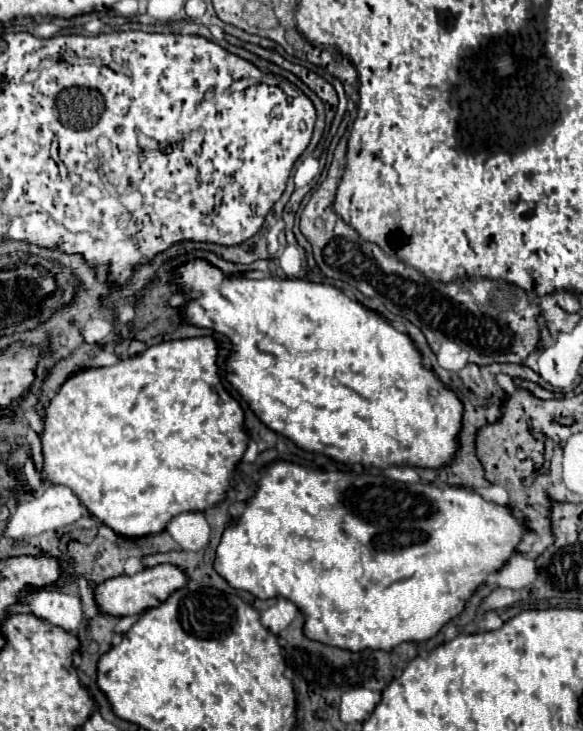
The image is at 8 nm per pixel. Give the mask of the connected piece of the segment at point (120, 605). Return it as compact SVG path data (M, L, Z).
M155 565L149 569L143 569L135 575L119 575L115 579L103 581L95 589L95 603L101 613L113 615L113 617L125 617L125 615L139 615L141 611L149 607L157 607L161 601L165 601L175 589L183 587L187 581L185 573L171 565Z

